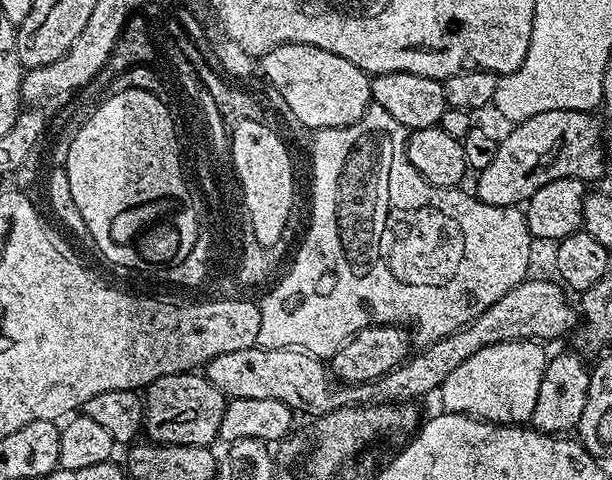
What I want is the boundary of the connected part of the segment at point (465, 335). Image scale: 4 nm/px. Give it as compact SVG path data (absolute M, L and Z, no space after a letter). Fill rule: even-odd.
M526 279L516 287L512 287L506 294L494 302L474 322L460 328L452 335L444 336L430 345L425 345L418 354L413 353L403 364L393 371L386 373L382 378L371 380L369 384L345 384L332 375L329 365L319 356L312 356L309 352L302 352L299 348L261 348L253 346L246 350L230 350L230 354L218 354L206 365L208 381L216 387L226 398L256 398L277 399L287 404L297 413L309 412L312 418L325 416L339 408L357 408L359 404L395 404L397 402L415 401L415 396L424 396L427 392L435 393L440 383L450 373L458 368L470 355L486 346L500 344L502 341L535 340L545 342L558 338L566 333L568 335L577 327L580 316L575 308L568 302L565 289L554 280Z

